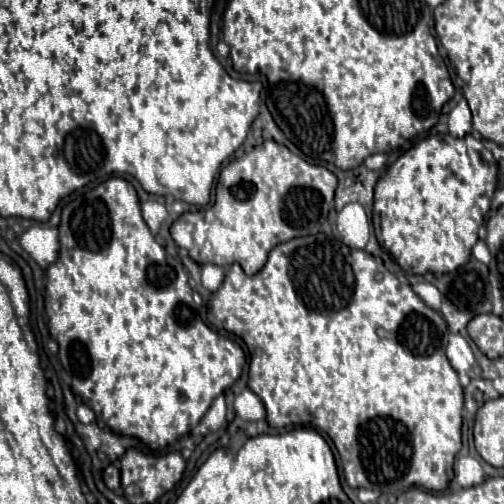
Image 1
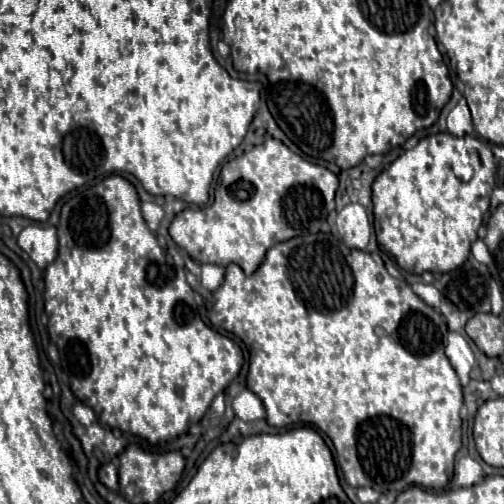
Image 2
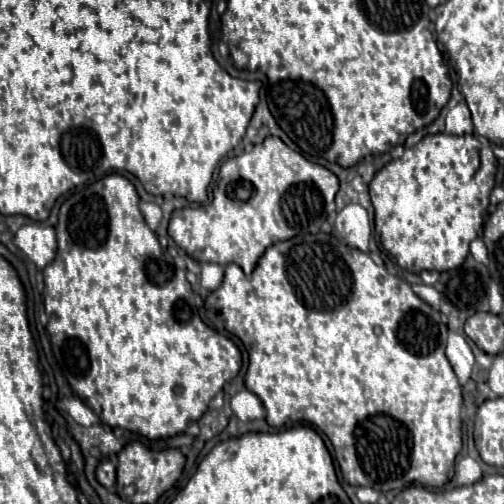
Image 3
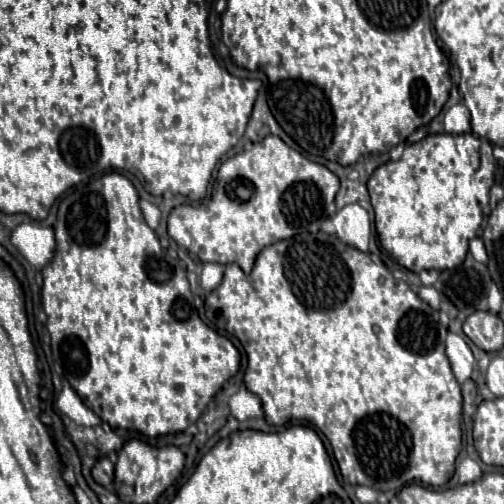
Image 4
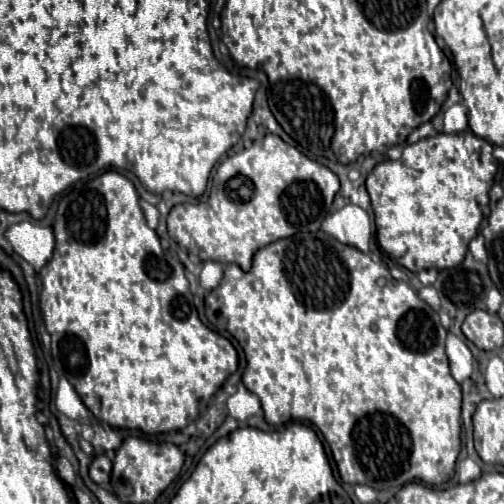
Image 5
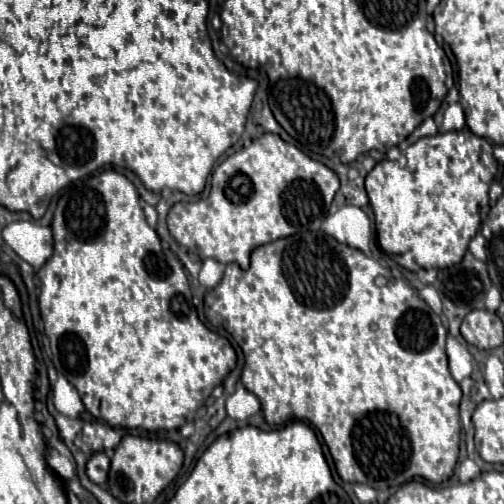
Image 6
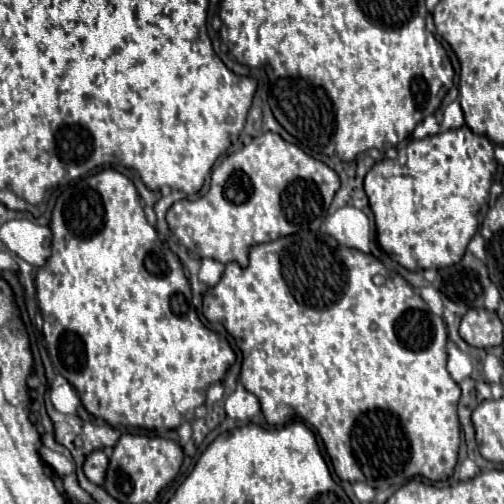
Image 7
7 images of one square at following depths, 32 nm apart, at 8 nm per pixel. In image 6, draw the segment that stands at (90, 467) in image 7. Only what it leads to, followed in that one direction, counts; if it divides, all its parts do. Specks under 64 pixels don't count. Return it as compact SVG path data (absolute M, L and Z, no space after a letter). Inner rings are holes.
M98 452L98 454L94 454L94 456L90 458L90 462L88 462L86 470L88 470L88 476L90 476L90 480L92 480L92 482L96 482L96 484L104 486L104 484L106 484L106 480L108 480L110 458L108 458L104 452Z

